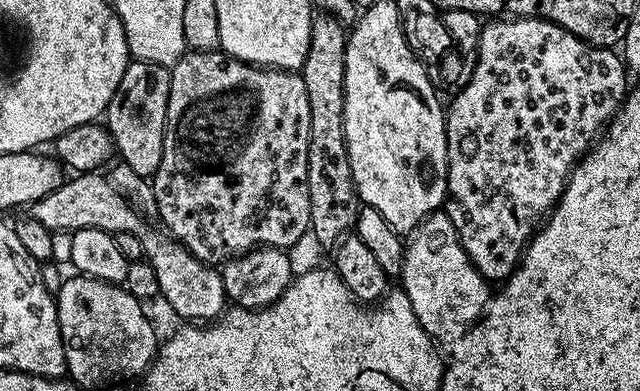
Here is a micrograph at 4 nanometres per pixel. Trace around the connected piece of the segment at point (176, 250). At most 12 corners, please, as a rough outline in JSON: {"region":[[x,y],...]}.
{"region":[[97,172],[28,205],[54,234],[130,232],[185,322],[225,311],[220,271],[156,232]]}

